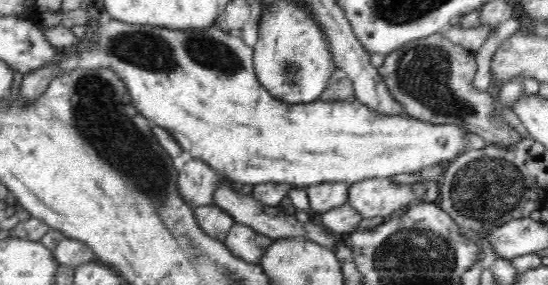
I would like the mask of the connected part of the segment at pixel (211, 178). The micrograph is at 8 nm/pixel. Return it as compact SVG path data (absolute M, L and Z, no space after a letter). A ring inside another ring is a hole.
M196 158L188 161L179 171L179 192L184 203L192 208L213 205L214 193L221 183L217 172Z

